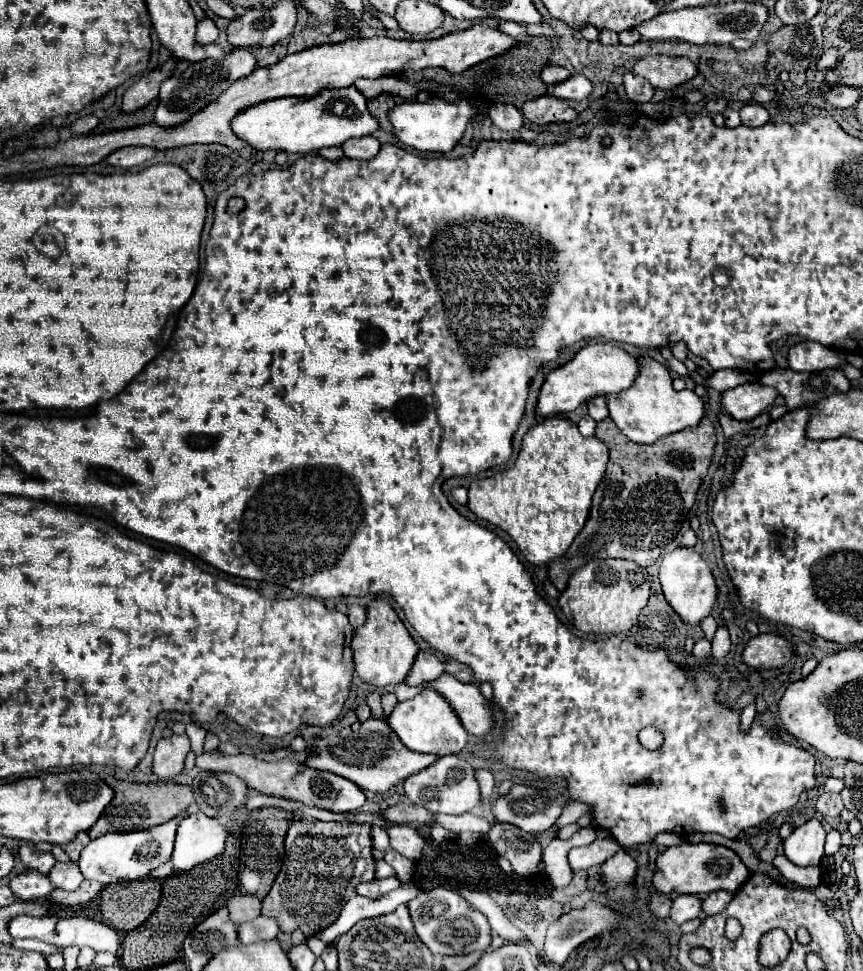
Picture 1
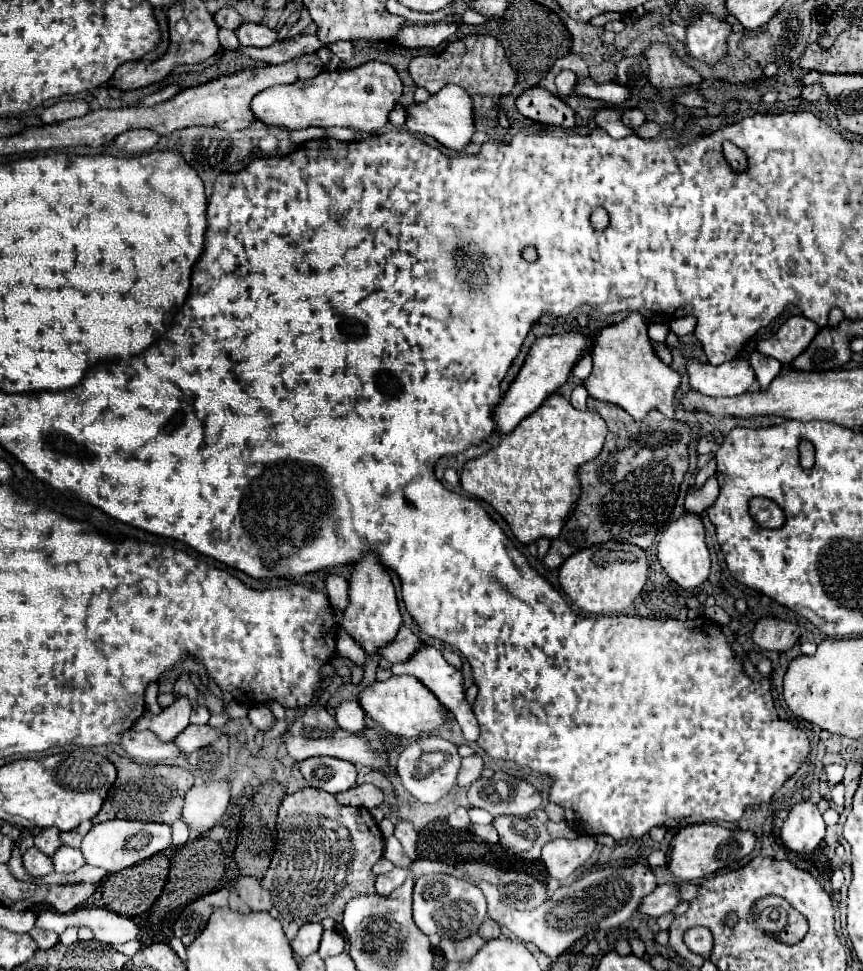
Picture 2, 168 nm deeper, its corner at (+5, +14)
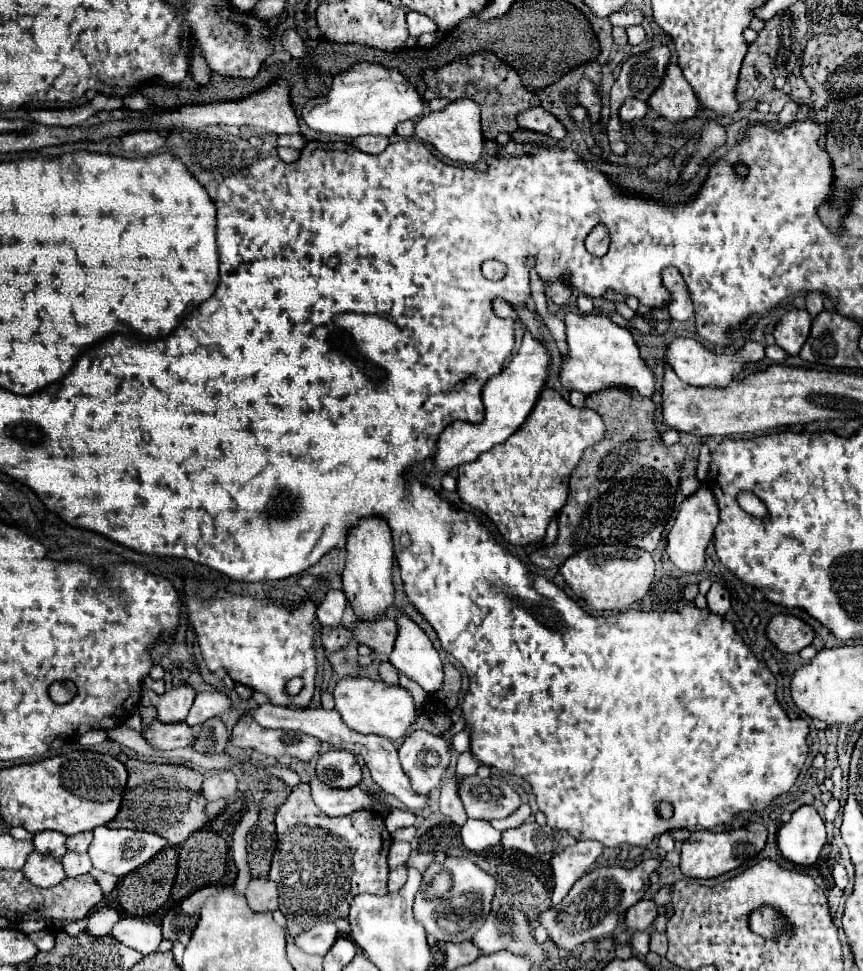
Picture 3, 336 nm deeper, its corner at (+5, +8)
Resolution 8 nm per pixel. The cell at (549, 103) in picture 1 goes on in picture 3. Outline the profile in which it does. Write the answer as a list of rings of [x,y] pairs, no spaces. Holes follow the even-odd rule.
[[[534,106],[534,108],[528,108],[528,110],[520,112],[516,120],[518,120],[518,126],[534,130],[534,132],[548,134],[556,140],[562,140],[568,134],[566,128],[562,126],[562,122],[554,114],[546,112],[542,106]]]

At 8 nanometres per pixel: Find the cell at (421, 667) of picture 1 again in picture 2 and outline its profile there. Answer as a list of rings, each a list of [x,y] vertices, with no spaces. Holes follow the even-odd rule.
[[[400,626],[398,634],[394,636],[394,642],[390,642],[390,646],[386,646],[386,650],[378,650],[380,656],[384,656],[388,662],[404,662],[408,660],[414,650],[418,650],[424,642],[420,638],[416,638],[412,634],[412,630],[408,630],[406,626]]]

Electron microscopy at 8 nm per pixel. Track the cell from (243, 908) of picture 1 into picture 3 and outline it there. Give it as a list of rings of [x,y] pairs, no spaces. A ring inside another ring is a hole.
[[[252,878],[246,888],[248,906],[254,912],[274,912],[278,908],[278,890],[272,880]]]

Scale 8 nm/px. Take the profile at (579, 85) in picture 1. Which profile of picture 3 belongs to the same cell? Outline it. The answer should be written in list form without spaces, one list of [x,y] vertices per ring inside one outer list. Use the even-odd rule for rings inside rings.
[[[626,98],[620,106],[620,120],[622,122],[632,122],[636,118],[644,118],[646,116],[646,102],[638,100],[638,98]]]

